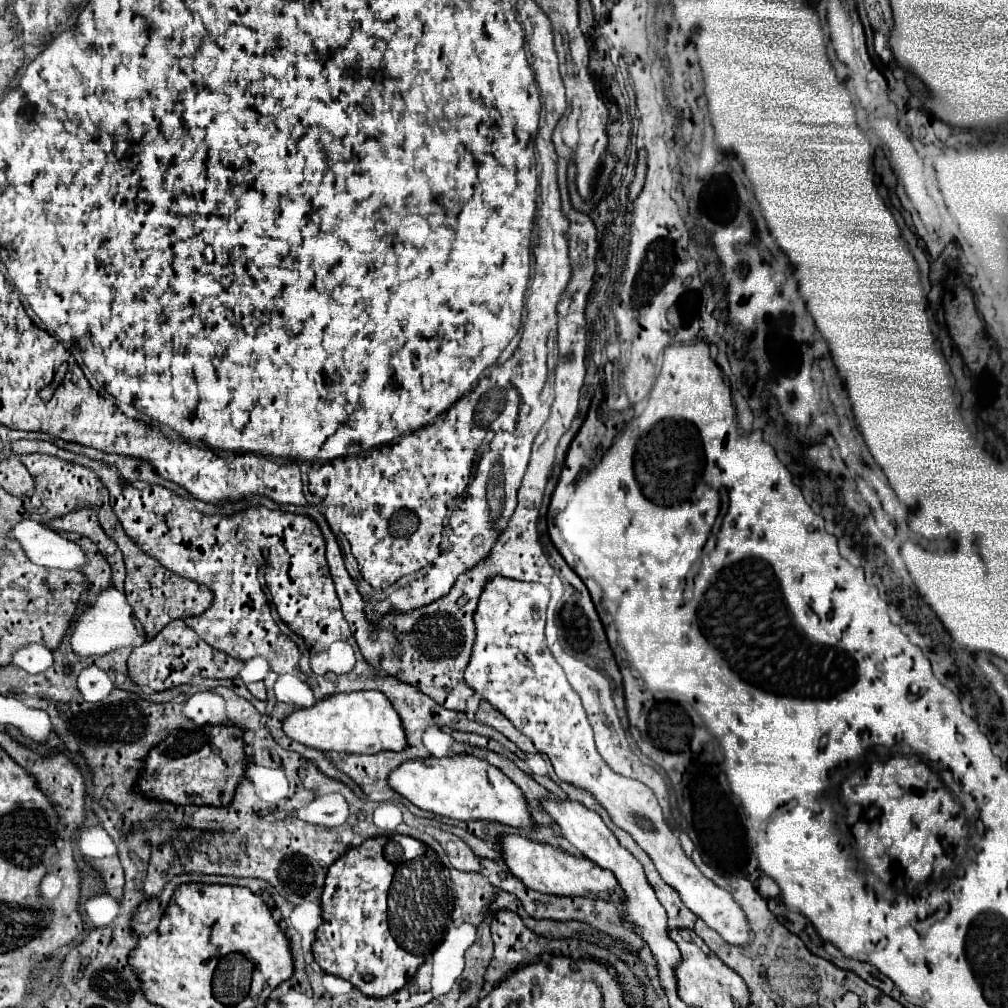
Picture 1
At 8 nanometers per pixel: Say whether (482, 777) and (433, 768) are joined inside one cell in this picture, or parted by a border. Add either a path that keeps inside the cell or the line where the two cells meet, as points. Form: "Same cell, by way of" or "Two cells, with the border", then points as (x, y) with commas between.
Same cell, by way of (454, 792)

